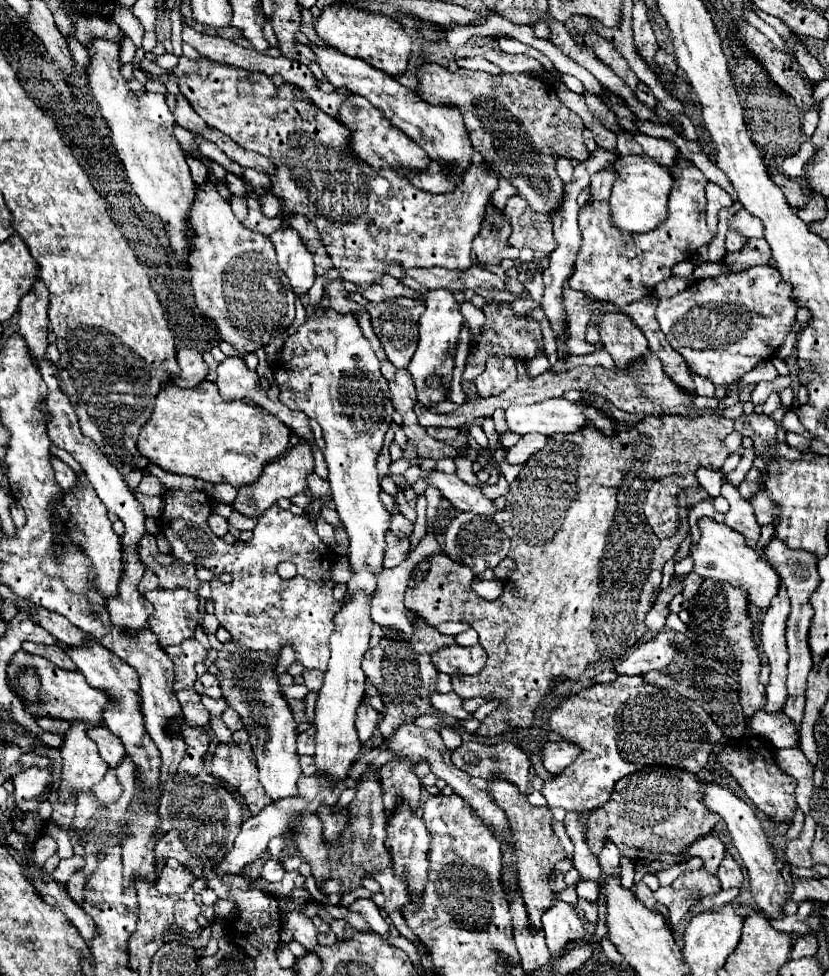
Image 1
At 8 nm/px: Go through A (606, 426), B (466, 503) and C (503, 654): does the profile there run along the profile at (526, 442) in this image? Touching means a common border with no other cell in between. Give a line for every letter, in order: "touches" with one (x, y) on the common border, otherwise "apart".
A: touches (534, 432)
B: apart
C: touches (536, 451)

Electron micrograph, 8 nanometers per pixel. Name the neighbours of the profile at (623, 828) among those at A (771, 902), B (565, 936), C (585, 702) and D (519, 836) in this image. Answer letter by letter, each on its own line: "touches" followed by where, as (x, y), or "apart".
A: touches (706, 805)
B: apart
C: touches (638, 771)
D: apart

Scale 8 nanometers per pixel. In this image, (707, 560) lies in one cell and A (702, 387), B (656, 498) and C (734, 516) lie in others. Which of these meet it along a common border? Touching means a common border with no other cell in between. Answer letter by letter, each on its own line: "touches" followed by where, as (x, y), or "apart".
A: apart
B: apart
C: touches (739, 533)

